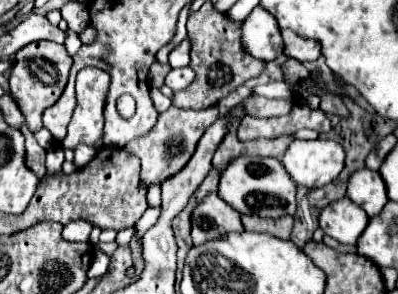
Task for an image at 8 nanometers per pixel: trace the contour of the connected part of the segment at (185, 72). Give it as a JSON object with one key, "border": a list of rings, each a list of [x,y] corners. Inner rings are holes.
{"border":[[[182,67],[182,69],[170,69],[164,83],[172,91],[180,91],[180,89],[186,89],[192,83],[192,79],[194,79],[194,71],[190,67]]]}

